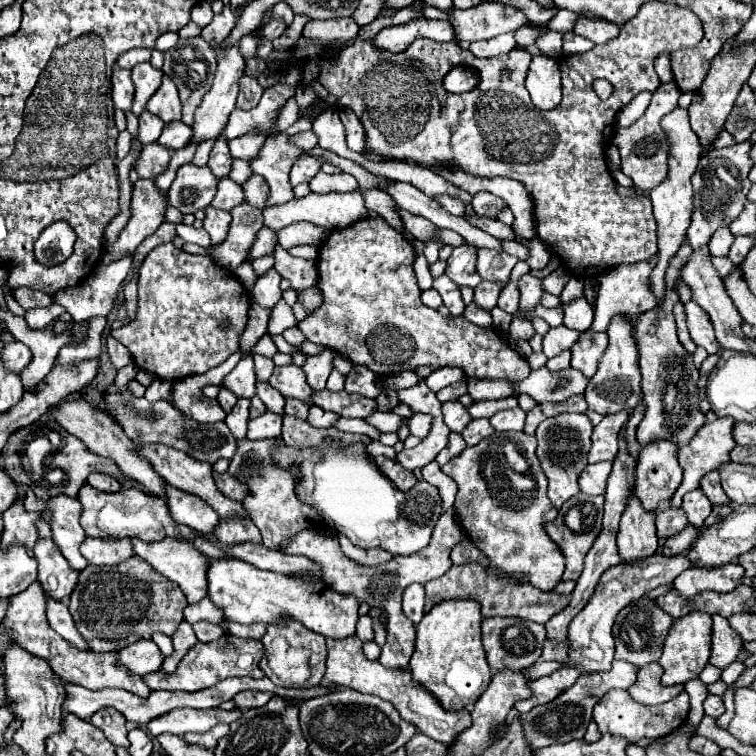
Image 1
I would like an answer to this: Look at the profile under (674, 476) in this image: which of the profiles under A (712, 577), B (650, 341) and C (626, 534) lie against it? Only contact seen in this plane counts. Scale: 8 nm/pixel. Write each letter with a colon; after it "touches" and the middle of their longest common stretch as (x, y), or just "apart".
A: apart
B: touches (662, 440)
C: touches (641, 506)

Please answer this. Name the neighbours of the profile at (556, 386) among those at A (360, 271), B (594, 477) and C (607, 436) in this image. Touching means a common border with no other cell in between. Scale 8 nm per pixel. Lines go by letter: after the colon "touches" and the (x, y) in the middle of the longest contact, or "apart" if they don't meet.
A: touches (525, 378)
B: apart
C: apart

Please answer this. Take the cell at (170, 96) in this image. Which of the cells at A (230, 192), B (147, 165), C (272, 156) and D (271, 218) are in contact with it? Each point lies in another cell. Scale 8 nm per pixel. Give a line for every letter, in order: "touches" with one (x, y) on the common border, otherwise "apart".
A: apart
B: apart
C: apart
D: apart

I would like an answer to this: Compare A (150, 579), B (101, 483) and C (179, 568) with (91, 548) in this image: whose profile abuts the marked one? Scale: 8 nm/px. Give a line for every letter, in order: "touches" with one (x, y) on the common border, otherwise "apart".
A: touches (112, 565)
B: apart
C: touches (133, 547)

